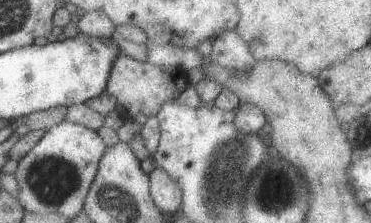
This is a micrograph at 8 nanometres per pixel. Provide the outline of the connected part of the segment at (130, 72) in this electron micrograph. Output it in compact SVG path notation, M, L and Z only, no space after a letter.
M121 53L116 61L108 90L119 99L117 110L125 120L136 120L140 124L145 124L151 116L160 114L165 103L177 100L190 85L189 75L185 73L185 69L175 67L173 71L169 71L164 66L155 65L149 61L139 61Z

